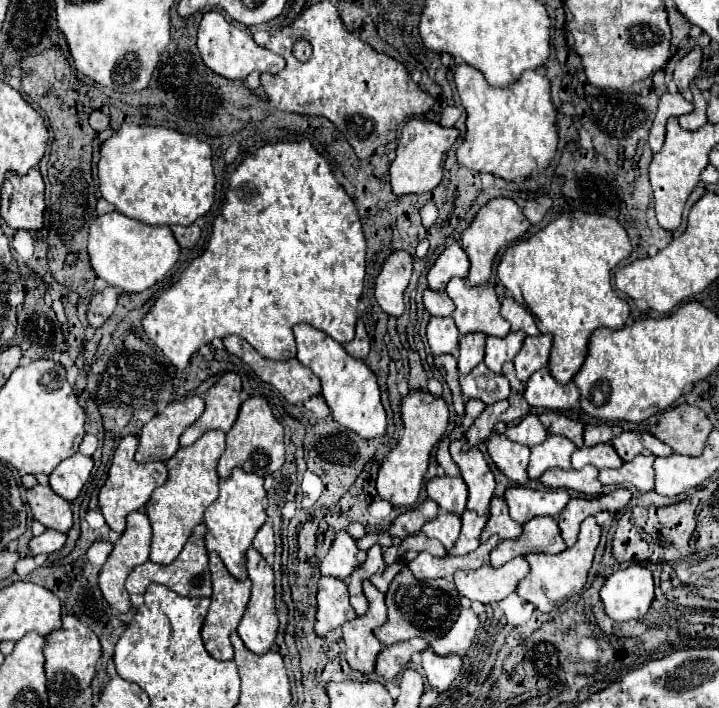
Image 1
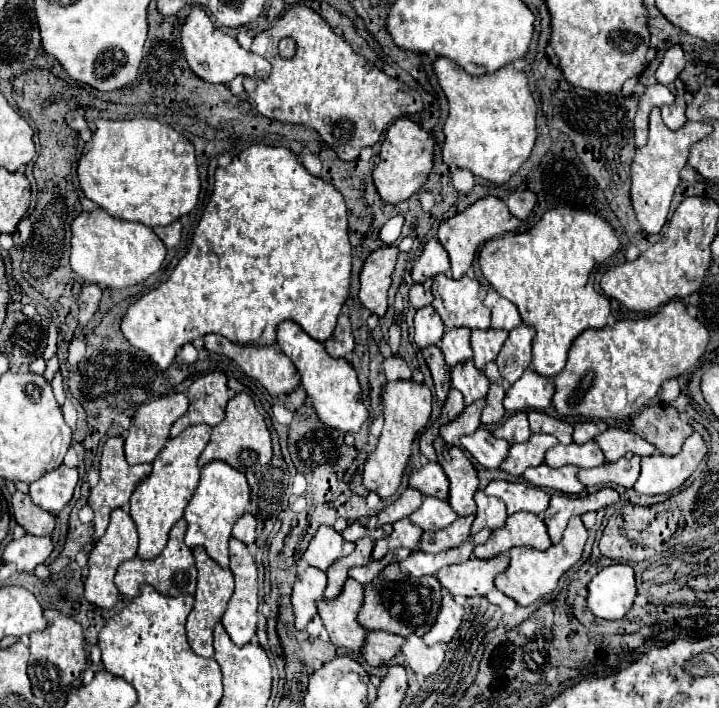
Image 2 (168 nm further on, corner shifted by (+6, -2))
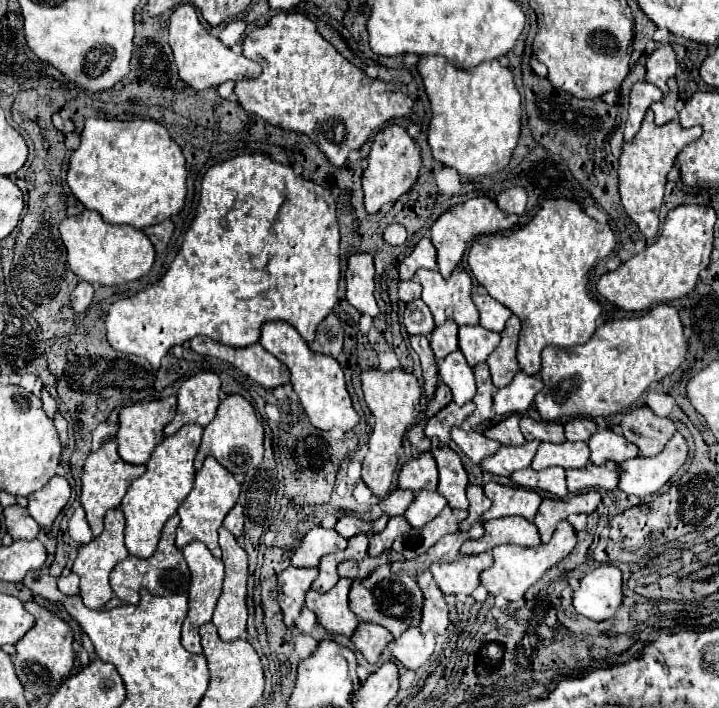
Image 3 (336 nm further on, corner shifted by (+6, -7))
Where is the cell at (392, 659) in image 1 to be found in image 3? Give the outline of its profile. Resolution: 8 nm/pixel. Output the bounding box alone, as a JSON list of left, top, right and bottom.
[350,622,392,664]

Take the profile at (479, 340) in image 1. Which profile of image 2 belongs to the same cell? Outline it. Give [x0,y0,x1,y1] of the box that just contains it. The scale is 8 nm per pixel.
[440,329,472,369]

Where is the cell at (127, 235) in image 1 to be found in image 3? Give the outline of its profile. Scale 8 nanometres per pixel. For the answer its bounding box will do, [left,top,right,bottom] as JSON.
[58,210,154,284]

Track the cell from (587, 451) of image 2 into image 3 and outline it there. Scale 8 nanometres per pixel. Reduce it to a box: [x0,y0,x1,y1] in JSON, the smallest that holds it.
[532,440,590,470]

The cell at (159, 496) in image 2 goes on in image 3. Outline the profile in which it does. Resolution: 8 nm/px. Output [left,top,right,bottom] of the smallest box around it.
[120,424,202,558]

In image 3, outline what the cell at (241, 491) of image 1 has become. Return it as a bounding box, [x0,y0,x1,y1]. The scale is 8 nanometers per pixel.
[176,456,240,558]

